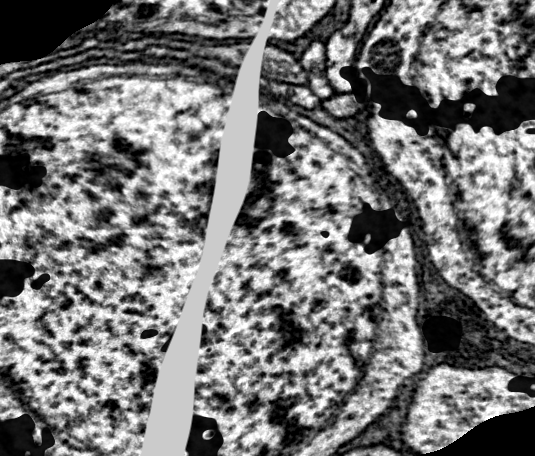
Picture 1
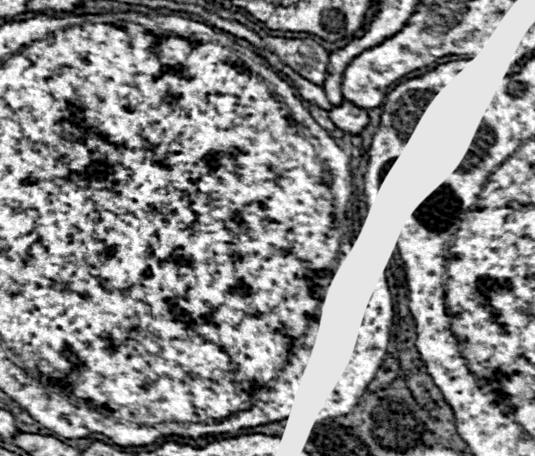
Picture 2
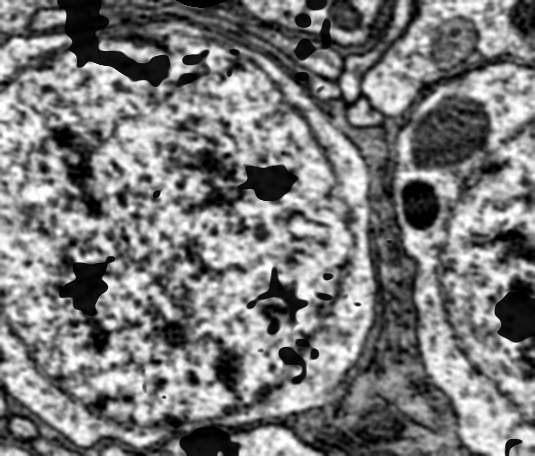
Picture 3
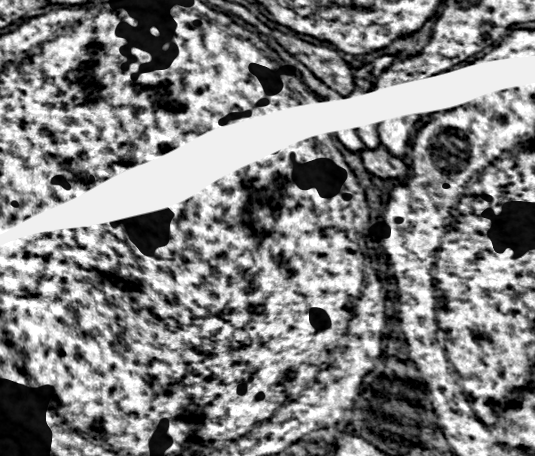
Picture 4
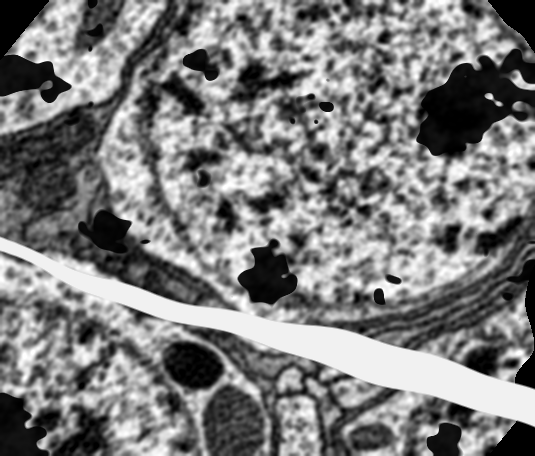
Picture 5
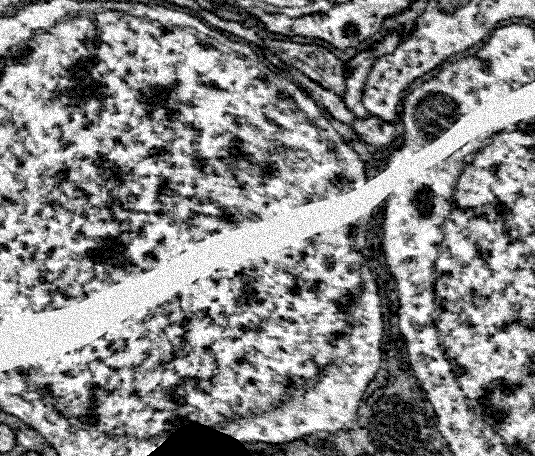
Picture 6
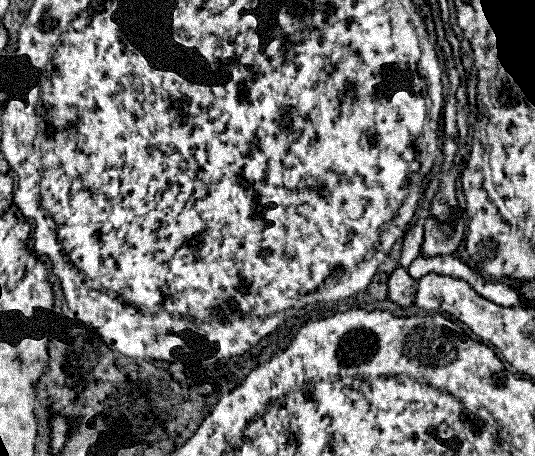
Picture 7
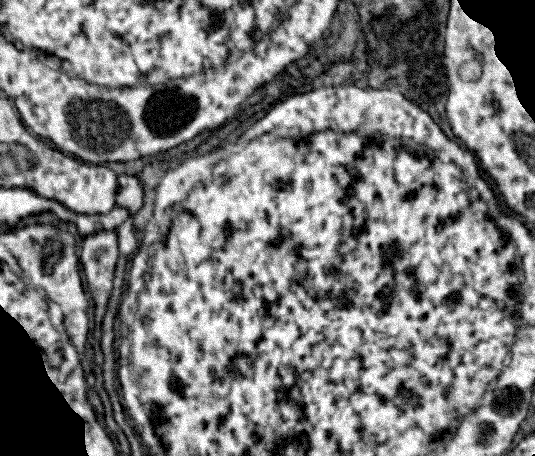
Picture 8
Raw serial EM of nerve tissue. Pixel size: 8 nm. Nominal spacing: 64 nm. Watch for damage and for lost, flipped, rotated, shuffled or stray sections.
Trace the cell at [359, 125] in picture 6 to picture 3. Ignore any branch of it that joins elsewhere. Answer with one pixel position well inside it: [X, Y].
[361, 114]

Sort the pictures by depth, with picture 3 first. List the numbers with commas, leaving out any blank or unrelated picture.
3, 5, 8, 2, 7, 6, 4, 1

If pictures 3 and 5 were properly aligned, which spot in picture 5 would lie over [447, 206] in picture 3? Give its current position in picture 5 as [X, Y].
[172, 384]

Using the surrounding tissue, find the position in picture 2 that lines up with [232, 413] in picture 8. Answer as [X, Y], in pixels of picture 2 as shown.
[122, 105]

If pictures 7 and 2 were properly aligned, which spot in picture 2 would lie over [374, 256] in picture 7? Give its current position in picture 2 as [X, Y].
[317, 137]

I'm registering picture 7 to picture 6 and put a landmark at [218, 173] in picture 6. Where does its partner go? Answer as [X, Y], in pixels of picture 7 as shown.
[285, 182]

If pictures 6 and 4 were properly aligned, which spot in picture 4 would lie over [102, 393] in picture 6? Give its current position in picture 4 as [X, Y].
[109, 405]

